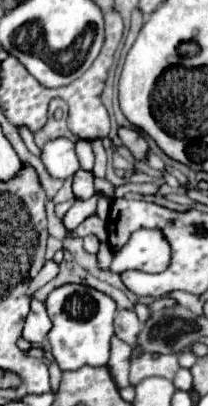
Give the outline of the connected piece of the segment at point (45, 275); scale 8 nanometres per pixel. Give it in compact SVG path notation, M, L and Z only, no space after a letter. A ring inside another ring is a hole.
M47 261L47 263L43 265L43 269L39 271L39 275L29 283L29 287L27 287L27 297L33 297L33 293L35 293L39 287L43 287L47 281L51 281L57 273L59 273L59 265L57 265L55 261Z

